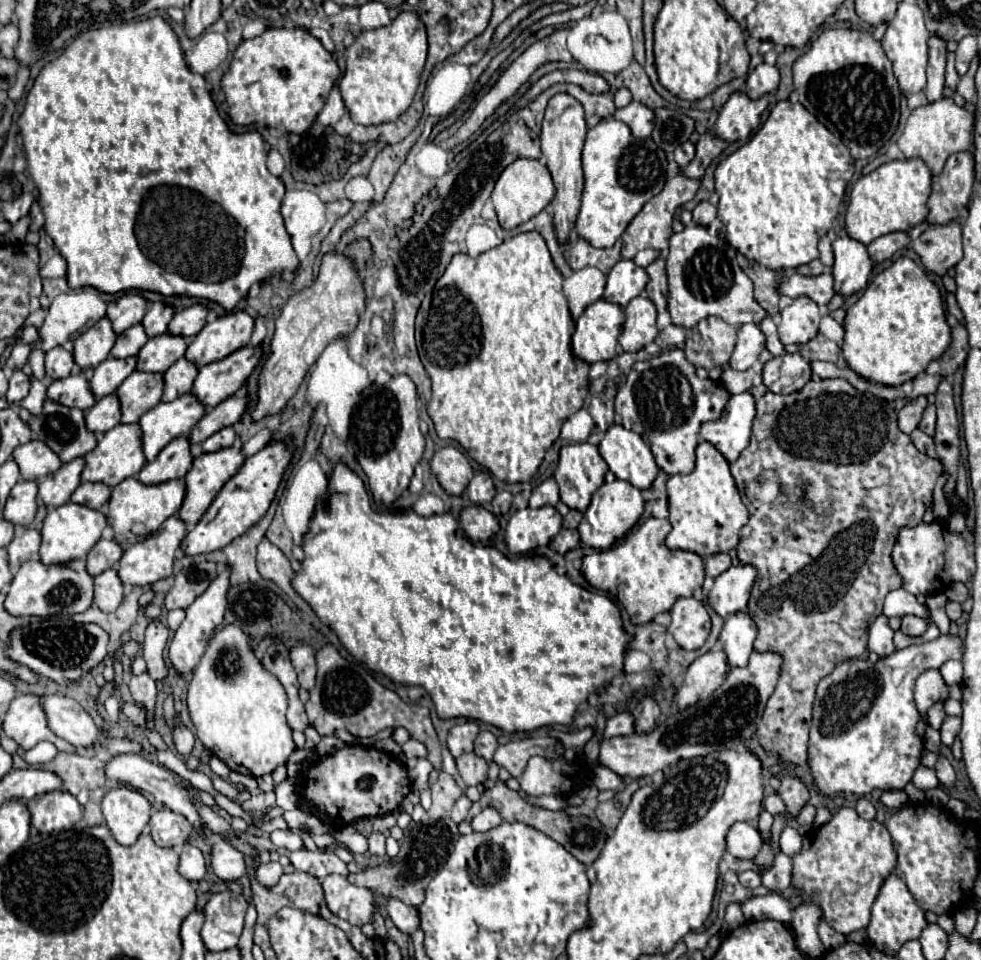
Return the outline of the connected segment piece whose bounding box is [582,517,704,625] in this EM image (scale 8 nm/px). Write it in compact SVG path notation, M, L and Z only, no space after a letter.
M646 519L622 543L606 551L596 551L584 557L582 573L586 581L602 591L608 591L628 611L634 625L652 621L658 613L670 611L678 597L690 597L704 581L704 559L692 551L672 551L666 547L666 535L672 525L668 519Z

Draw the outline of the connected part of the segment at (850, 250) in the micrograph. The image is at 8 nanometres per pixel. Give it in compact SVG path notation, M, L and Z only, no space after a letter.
M842 235L832 243L834 249L834 291L842 295L852 295L866 287L872 273L874 261L870 259L866 245Z

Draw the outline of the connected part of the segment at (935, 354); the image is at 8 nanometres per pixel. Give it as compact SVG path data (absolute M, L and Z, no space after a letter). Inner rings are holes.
M900 257L896 261L893 259L893 262L888 269L881 271L880 275L874 276L864 289L864 295L846 311L842 355L848 367L858 375L876 383L898 387L904 381L914 379L926 369L932 359L938 359L946 351L946 347L950 345L950 327L946 323L940 291L930 281L926 271L908 257Z

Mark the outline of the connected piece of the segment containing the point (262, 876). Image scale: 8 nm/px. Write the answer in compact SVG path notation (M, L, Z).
M266 863L266 865L258 865L256 869L256 881L264 887L274 887L278 883L282 875L282 865L280 863Z

